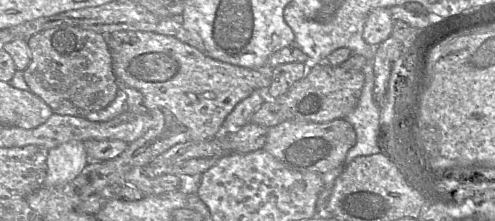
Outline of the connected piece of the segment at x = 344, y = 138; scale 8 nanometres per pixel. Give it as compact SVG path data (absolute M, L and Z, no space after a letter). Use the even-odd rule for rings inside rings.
M344 118L326 123L313 123L287 119L268 128L263 149L283 165L298 172L324 174L341 165L348 151L356 144L356 132Z

